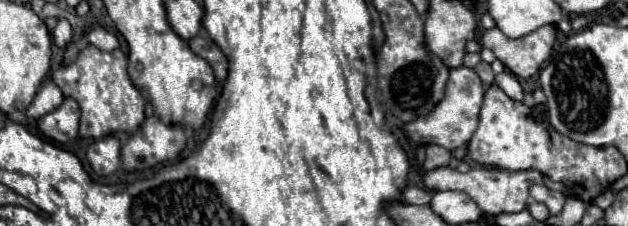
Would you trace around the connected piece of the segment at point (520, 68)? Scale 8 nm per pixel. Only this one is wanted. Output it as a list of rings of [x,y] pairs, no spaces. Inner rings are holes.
[[[544,25],[538,31],[520,39],[510,39],[498,27],[492,27],[482,33],[480,43],[492,49],[510,73],[528,79],[536,75],[540,67],[548,61],[552,45],[556,43],[556,27]]]

